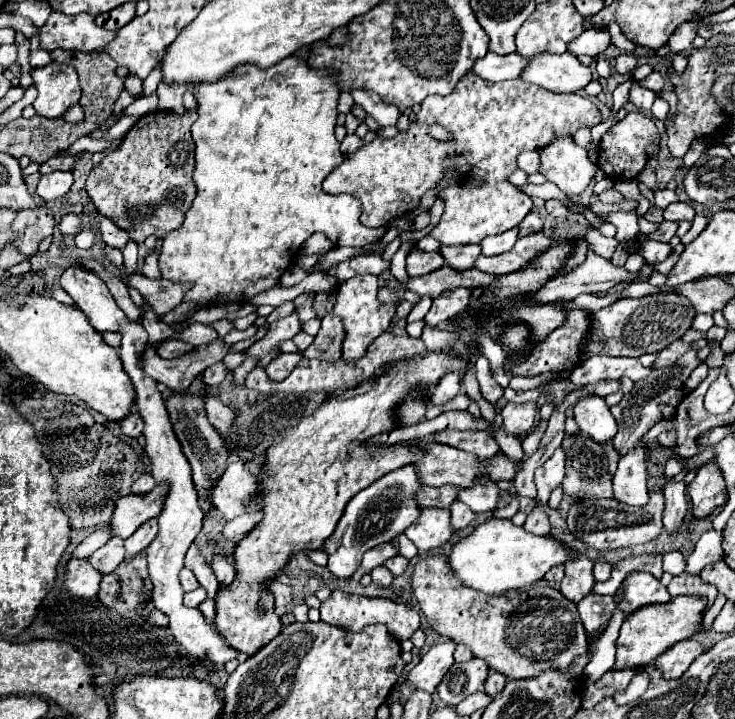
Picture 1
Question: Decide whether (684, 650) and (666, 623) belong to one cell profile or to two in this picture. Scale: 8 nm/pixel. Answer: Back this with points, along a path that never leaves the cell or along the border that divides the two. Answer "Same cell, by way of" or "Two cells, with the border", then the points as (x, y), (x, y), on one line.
Two cells, with the border (654, 664), (654, 662), (661, 655), (663, 655), (665, 651), (668, 651), (671, 647), (673, 647), (675, 643), (687, 639), (692, 639)

